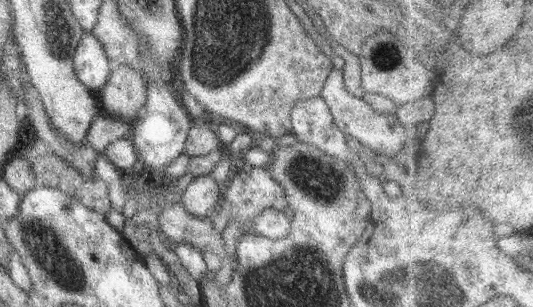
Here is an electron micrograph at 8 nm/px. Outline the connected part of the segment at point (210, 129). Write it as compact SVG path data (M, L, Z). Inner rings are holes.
M206 121L195 122L188 132L183 154L197 161L200 157L210 154L215 148L219 148L220 145L221 141L213 125Z

